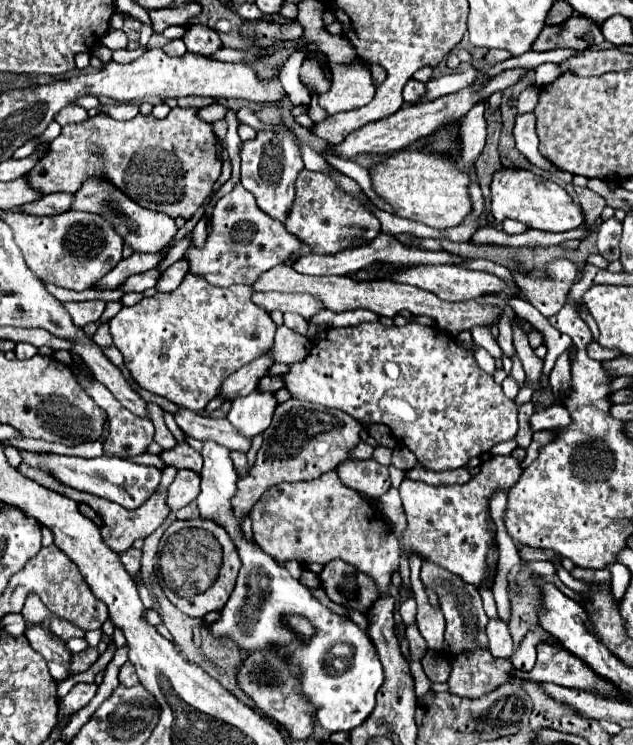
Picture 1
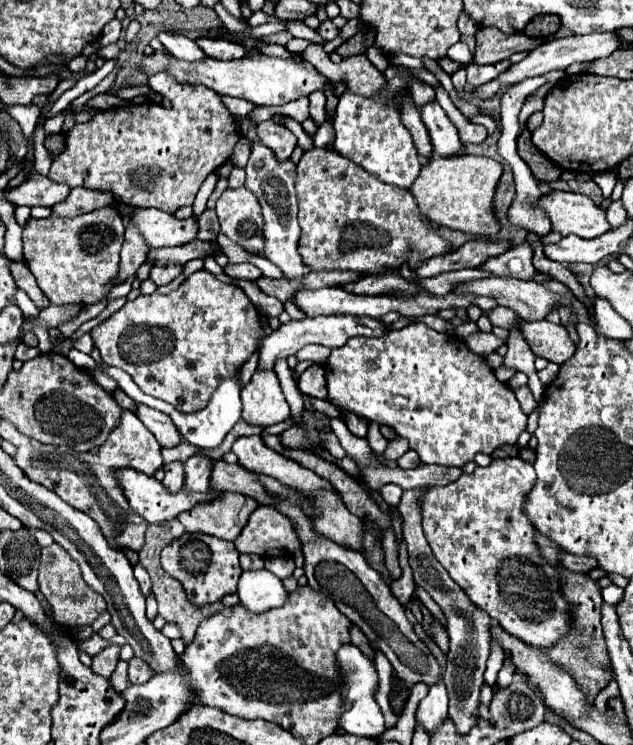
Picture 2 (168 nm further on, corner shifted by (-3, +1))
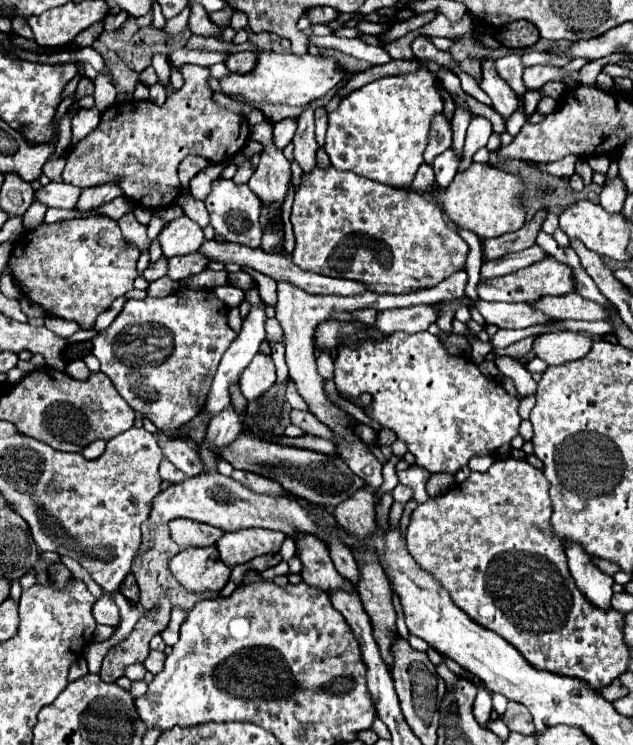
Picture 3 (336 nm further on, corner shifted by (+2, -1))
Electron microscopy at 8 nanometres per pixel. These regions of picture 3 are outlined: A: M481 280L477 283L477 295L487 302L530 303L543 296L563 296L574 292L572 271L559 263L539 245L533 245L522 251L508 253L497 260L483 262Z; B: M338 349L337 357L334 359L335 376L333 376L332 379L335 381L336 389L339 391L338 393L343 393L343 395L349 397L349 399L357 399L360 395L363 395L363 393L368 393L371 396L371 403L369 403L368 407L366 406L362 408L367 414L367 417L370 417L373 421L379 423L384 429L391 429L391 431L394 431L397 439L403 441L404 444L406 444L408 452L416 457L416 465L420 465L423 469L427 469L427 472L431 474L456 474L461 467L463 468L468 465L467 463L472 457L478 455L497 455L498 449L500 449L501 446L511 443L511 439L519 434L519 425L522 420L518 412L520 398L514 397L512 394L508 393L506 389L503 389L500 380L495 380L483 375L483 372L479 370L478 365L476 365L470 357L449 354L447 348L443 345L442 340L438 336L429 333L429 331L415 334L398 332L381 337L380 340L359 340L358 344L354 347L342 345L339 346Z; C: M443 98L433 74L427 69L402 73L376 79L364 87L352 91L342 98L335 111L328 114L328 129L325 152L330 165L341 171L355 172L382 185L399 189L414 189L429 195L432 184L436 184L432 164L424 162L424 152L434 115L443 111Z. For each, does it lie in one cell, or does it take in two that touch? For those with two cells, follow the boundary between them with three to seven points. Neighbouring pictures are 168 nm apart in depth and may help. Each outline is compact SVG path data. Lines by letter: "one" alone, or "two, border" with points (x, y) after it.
A: two, border (549, 256), (513, 272), (481, 280)
B: one
C: two, border (424, 162), (412, 178), (410, 187)

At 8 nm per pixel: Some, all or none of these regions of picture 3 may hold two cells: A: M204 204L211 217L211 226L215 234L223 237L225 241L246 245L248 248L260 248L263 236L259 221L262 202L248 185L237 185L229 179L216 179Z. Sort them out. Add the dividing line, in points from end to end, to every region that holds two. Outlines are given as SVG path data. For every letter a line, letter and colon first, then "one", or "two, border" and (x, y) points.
A: one

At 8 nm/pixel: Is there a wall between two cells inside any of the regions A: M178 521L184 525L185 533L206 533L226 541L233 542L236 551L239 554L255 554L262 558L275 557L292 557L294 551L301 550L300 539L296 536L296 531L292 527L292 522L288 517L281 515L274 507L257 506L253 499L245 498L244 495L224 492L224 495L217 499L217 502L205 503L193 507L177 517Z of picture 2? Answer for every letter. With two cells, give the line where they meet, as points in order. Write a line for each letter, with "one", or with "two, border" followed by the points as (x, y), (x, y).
A: two, border (257, 506), (249, 515), (233, 541)

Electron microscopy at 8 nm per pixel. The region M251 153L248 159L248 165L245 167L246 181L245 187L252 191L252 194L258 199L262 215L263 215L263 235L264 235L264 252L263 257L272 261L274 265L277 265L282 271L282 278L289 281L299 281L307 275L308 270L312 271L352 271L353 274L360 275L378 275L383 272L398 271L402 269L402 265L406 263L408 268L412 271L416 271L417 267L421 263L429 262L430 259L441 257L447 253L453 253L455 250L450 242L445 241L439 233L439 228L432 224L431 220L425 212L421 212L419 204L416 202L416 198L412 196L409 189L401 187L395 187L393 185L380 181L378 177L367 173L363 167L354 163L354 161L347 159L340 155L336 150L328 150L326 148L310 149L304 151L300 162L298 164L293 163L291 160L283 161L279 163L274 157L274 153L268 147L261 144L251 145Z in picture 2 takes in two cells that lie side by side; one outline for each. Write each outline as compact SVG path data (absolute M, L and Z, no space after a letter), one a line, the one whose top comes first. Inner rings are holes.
M261 144L251 145L248 165L245 167L245 187L258 199L263 215L264 252L263 257L272 261L282 271L282 278L299 281L307 275L308 268L298 253L300 224L298 223L298 203L296 184L296 164L291 160L279 163L274 153Z
M314 148L303 153L300 162L296 164L295 191L299 208L298 223L301 228L298 253L308 270L352 271L353 274L378 275L398 271L406 263L415 272L421 263L455 250L450 242L440 236L439 228L432 224L427 214L420 211L419 204L409 189L380 181L336 150Z

